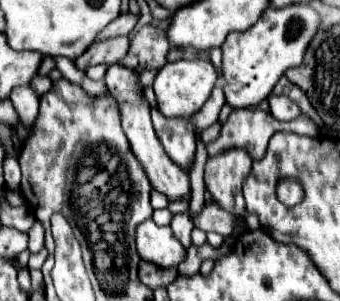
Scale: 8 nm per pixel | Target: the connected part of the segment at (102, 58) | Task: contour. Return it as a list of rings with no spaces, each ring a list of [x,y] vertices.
[[[118,36],[118,38],[110,38],[98,44],[92,44],[82,56],[78,56],[78,60],[74,62],[78,70],[86,72],[86,68],[96,66],[96,64],[106,64],[112,66],[116,62],[122,60],[122,56],[126,56],[128,52],[128,36]]]

